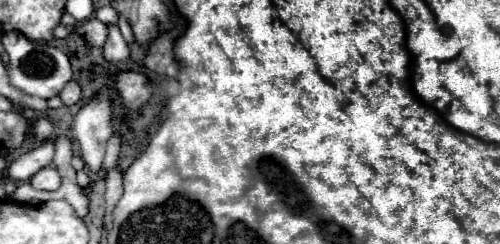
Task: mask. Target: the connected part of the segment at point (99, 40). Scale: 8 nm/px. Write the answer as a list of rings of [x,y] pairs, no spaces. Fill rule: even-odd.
[[[92,18],[92,20],[84,22],[84,24],[80,24],[80,26],[76,28],[76,32],[80,34],[90,46],[102,48],[104,42],[106,42],[106,36],[108,36],[108,26],[102,24],[100,20]]]

